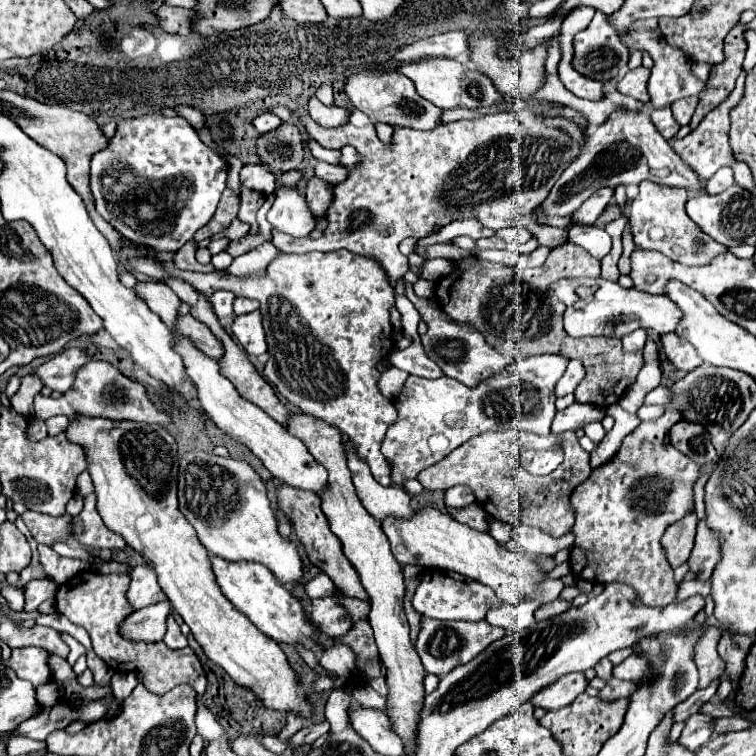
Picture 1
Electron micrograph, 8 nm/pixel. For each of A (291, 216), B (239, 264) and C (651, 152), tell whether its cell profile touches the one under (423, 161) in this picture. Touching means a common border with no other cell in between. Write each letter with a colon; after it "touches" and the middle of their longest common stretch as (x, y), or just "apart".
A: touches (289, 234)
B: touches (277, 246)
C: touches (563, 173)

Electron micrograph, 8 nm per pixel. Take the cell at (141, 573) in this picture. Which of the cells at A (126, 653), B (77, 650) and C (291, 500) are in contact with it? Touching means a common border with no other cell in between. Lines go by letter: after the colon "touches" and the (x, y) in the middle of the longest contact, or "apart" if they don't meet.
A: touches (126, 593)
B: apart
C: apart

